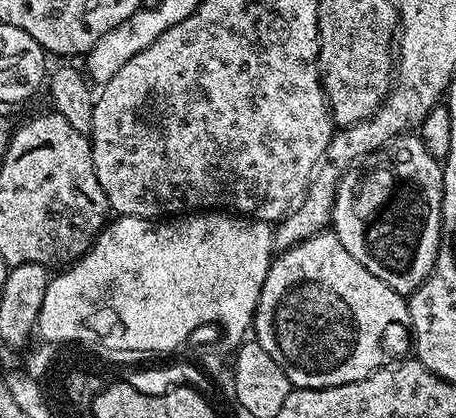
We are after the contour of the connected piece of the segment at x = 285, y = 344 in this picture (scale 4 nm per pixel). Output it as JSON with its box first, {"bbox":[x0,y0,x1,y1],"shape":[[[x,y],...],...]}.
{"bbox":[263,231,410,389],"shape":[[[332,231],[315,233],[305,241],[297,242],[293,248],[286,249],[280,255],[274,256],[267,271],[265,289],[269,291],[271,289],[286,289],[286,293],[278,299],[277,306],[273,309],[273,329],[266,331],[265,337],[263,336],[263,344],[268,350],[275,350],[275,356],[281,363],[281,370],[287,375],[289,384],[293,389],[326,389],[327,387],[362,381],[386,364],[385,349],[381,346],[385,332],[388,329],[408,330],[410,328],[408,300],[391,287],[387,287],[387,283],[383,283],[383,279],[375,279],[375,275],[371,275],[371,271],[367,271],[367,267],[363,267],[363,263],[359,263],[359,259],[355,259],[355,255],[351,255],[351,251],[347,251],[347,247],[343,247],[343,243],[339,243],[337,234]]]}

